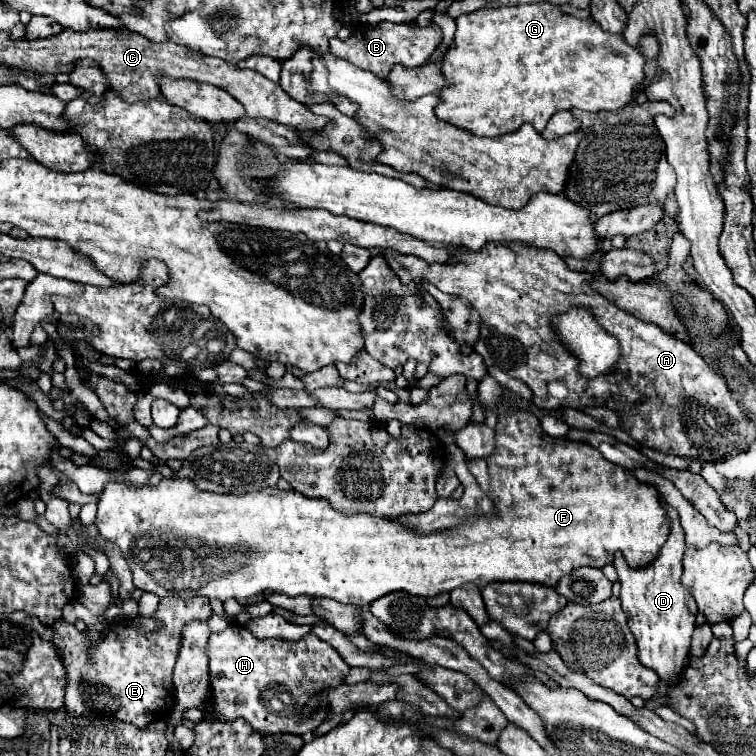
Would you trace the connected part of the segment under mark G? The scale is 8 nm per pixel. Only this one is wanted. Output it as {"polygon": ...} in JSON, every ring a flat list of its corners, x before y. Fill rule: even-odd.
{"polygon":[[541,2,541,4,519,4,519,6,511,6,511,8,481,8,473,14,467,16,459,16,457,18,457,32,455,38,451,42,451,46,447,48,445,56,443,56,443,64,441,64,441,74,445,76,445,86,439,92,439,104,435,106,435,116,439,120,451,122,453,126,467,130,475,136,499,136,499,134,507,134,507,132,515,132,521,124,529,122,533,124,533,128,537,132,543,132,545,124,549,122,549,118,559,112,559,110,571,110,571,108,579,108,585,112,601,112,601,110,619,110,625,104,633,102,633,90,635,86,643,84,645,80,645,72,643,66,645,62,649,62,651,58,655,58,659,54,659,44,655,38,651,36,643,36,641,38,641,48,631,48,625,44,625,40,621,36,609,34,605,30,601,30,601,26,597,26,597,22,593,20,579,20,571,14,561,12,557,6,549,4,549,2]]}

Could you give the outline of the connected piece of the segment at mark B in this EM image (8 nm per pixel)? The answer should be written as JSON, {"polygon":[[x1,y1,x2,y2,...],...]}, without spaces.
{"polygon":[[379,22,375,26,371,24,357,24,347,40,333,38,331,52,337,58,343,58,361,70,369,70,379,78,387,78,391,68,395,64,401,64,405,68,417,68,423,66,425,60,431,56,431,52,441,44,443,32,437,24,427,24,427,26,417,26,417,22,407,22,407,24,393,24,393,22]]}

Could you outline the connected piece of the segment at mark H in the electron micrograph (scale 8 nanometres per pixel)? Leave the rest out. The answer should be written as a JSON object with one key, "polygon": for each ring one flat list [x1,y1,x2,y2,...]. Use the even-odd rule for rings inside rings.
{"polygon":[[229,624,223,632,211,634,207,654,213,686,211,702,217,710,215,718,245,718,263,734,305,734,315,730,323,720,327,720,329,710,327,706,319,706,309,716,309,722,301,722,305,704,309,698,317,698,325,694,325,690,339,686,341,678,349,674,349,664,337,654,337,650,315,634,307,634,299,642,277,638,259,640,249,632,249,628]]}

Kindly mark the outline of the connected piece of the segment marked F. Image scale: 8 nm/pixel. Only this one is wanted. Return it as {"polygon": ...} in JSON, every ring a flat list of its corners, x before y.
{"polygon":[[509,408,507,412,499,414,499,422,495,428,495,450,501,450,487,456,487,464,489,464,489,478,491,478,491,500,495,506,495,512,491,516,483,516,483,518,473,518,467,520,461,526,453,526,447,530,437,530,431,534,421,534,417,530,413,530,407,524,401,524,397,520,391,518,377,518,371,514,341,514,337,510,333,510,333,506,325,500,325,498,307,498,295,490,279,490,279,488,265,488,261,492,249,492,245,496,227,496,227,494,209,494,209,492,201,492,193,486,193,482,189,482,189,478,163,478,157,486,131,486,131,484,117,484,111,482,109,486,105,486,105,490,99,494,99,512,97,512,97,528,101,532,101,536,113,544,119,546,119,550,123,552,129,570,133,572,133,584,143,590,143,592,153,592,161,598,165,596,177,596,177,598,193,598,193,596,205,596,205,598,217,598,217,600,229,600,235,598,237,602,247,602,249,598,253,598,255,594,261,594,263,590,271,590,271,592,279,592,279,594,287,594,287,596,315,596,315,598,333,598,341,604,353,604,353,606,361,606,365,608,367,604,371,604,373,600,391,594,391,592,407,592,411,596,435,596,439,592,451,592,463,584,475,584,479,588,491,584,491,582,537,582,537,584,545,584,545,586,557,586,561,576,567,576,571,570,581,568,581,566,593,566,593,568,603,568,605,564,611,564,615,558,615,552,621,552,623,558,627,560,627,564,631,568,643,568,649,566,661,546,665,544,665,538,669,536,671,530,671,518,667,516,665,508,661,506,661,494,655,488,655,484,645,484,639,482,629,470,609,462,607,458,601,456,599,450,595,450,593,446,585,444,585,442,573,442,567,438,553,438,549,434,543,432,539,420,521,408]]}

